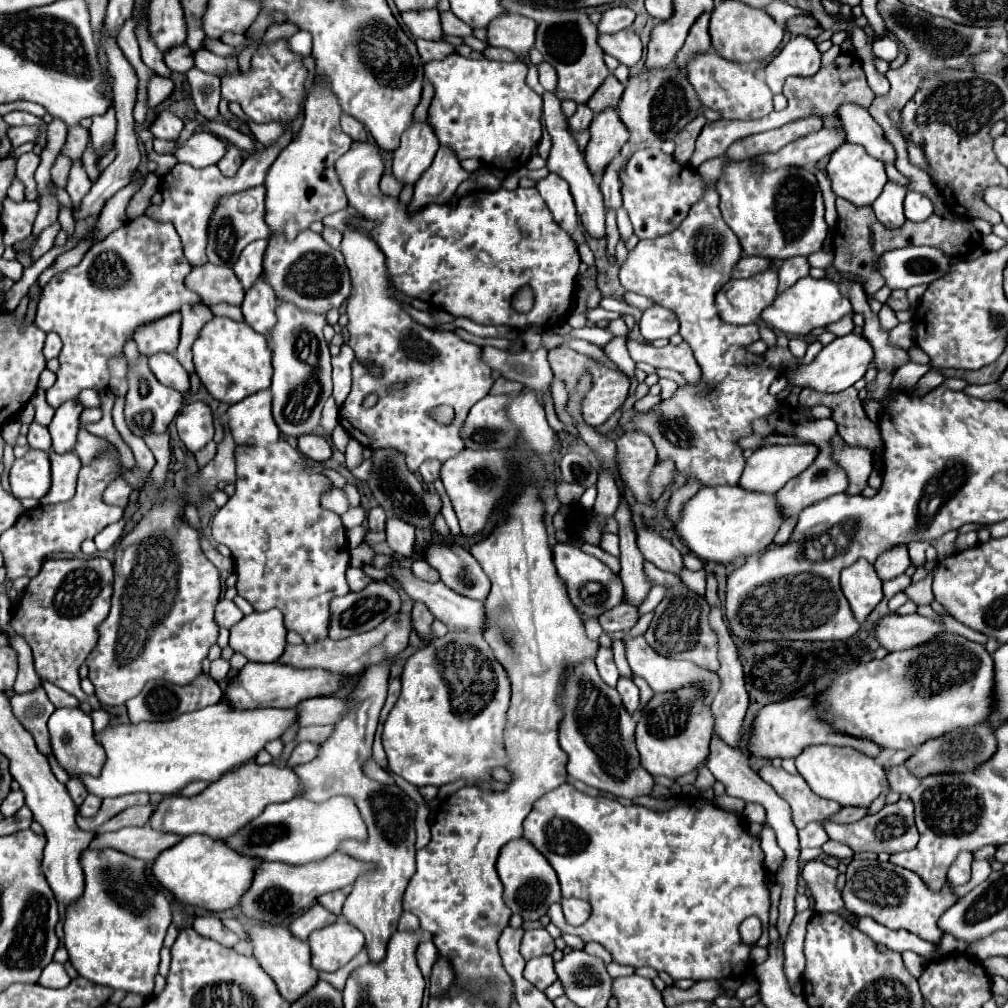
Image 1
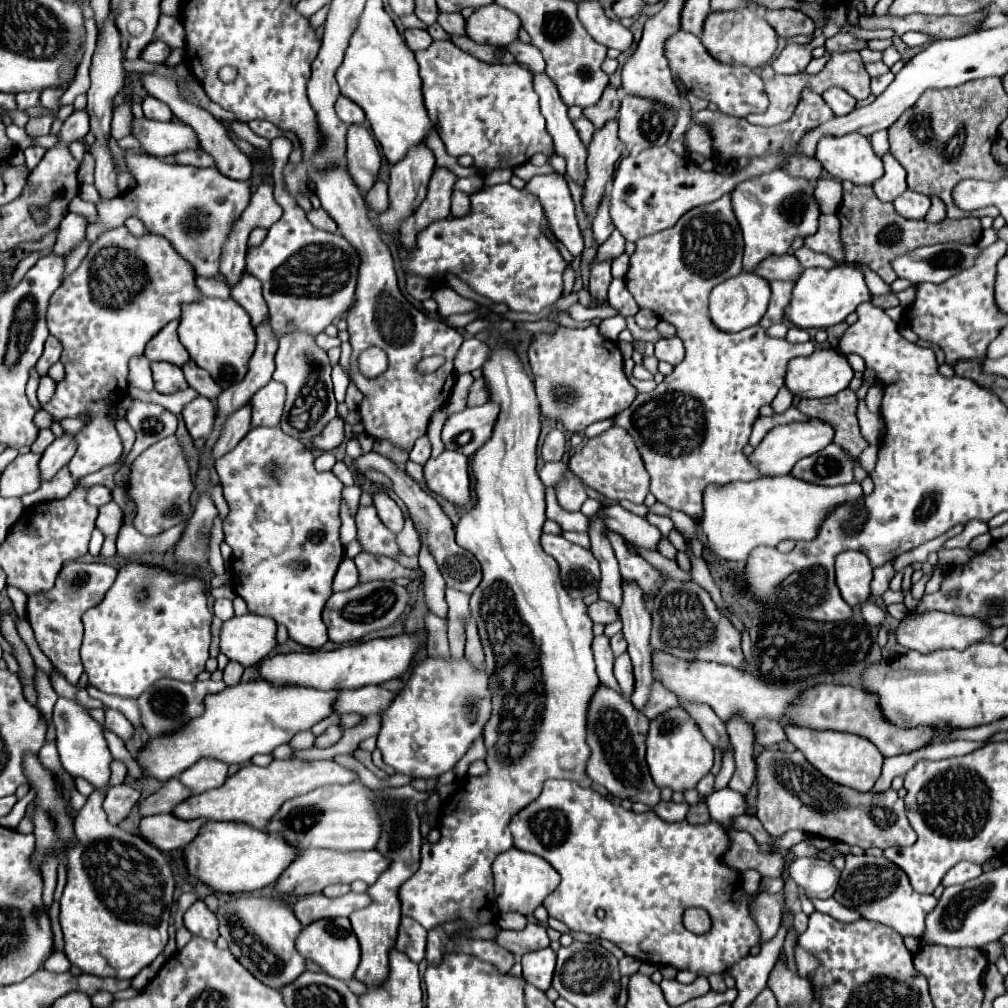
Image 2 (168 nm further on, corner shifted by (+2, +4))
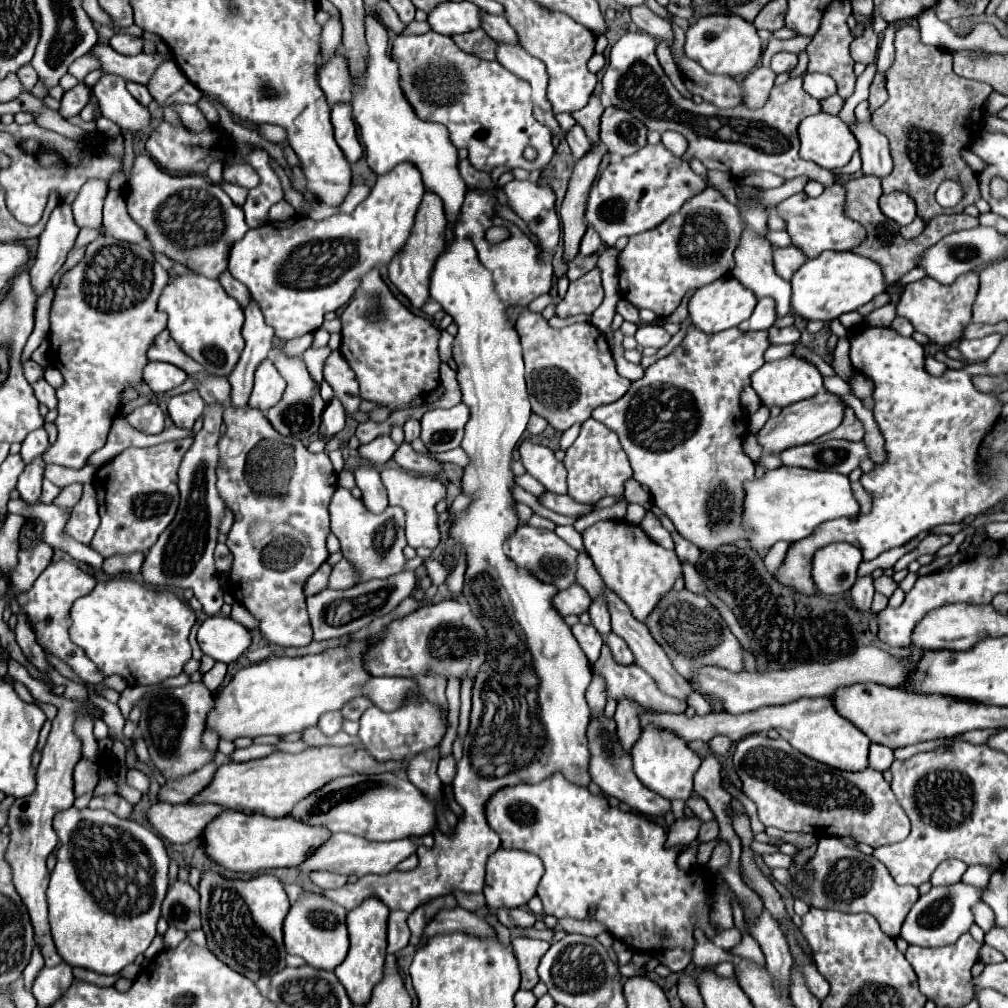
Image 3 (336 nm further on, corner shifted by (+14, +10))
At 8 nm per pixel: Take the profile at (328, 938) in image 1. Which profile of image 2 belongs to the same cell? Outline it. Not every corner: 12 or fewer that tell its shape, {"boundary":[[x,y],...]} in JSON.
{"boundary":[[348,918],[304,926],[296,950],[346,980],[360,964]]}

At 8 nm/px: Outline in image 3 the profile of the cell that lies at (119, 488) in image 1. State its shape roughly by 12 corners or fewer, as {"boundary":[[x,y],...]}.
{"boundary":[[82,484],[62,488],[56,506],[74,508],[82,496]]}

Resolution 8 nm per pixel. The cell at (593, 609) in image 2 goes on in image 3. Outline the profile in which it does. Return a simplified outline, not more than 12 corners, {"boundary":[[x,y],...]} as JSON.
{"boundary":[[578,584],[554,596],[562,616],[588,612],[592,600]]}

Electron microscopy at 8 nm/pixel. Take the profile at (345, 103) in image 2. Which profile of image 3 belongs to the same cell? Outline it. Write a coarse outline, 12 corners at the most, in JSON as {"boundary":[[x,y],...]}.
{"boundary":[[334,54],[318,72],[330,106],[350,104],[346,58]]}

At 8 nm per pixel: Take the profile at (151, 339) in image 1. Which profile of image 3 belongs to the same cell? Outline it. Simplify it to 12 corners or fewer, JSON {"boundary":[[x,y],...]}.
{"boundary":[[168,330],[148,348],[148,360],[170,362],[186,374],[204,372],[178,348]]}

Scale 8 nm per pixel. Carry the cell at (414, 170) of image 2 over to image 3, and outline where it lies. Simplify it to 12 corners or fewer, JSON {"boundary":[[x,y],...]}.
{"boundary":[[402,162],[352,214],[248,230],[228,270],[278,338],[316,332],[400,252]]}

